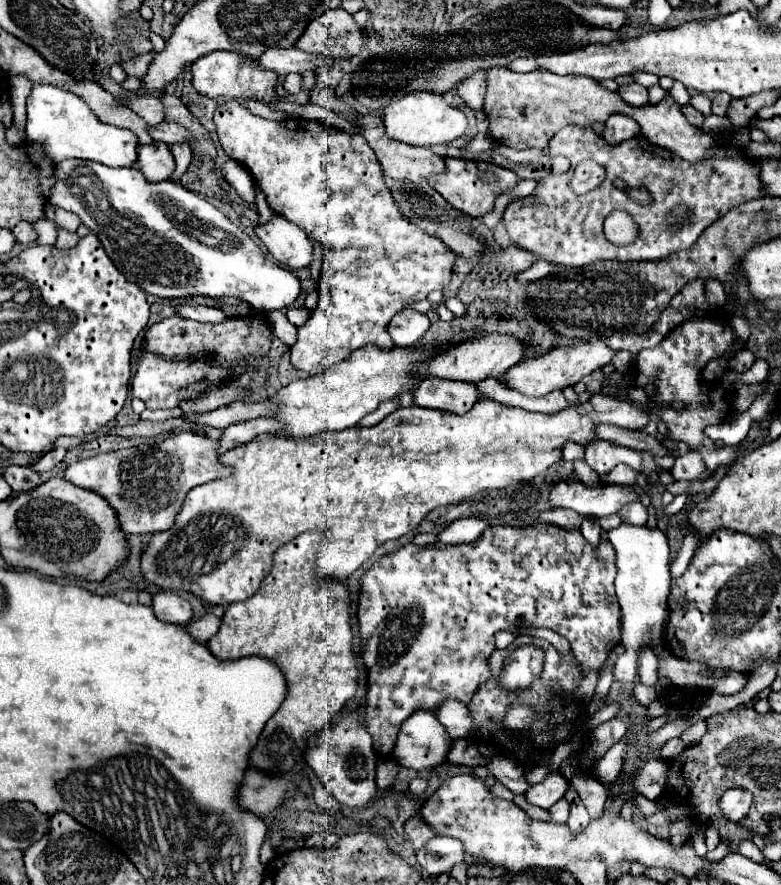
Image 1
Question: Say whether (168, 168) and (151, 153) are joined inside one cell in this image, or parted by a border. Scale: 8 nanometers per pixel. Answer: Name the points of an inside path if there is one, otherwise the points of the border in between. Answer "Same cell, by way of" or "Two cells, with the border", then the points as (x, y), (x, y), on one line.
Same cell, by way of (165, 170)

